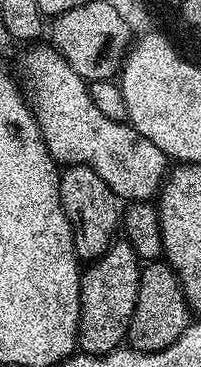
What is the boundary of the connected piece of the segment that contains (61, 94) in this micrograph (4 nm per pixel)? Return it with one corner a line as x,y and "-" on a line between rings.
33,44
28,47
25,54
25,82
29,85
27,89
28,97
31,99
31,109
36,117
43,140
51,152
51,156
62,167
67,166
86,166
111,188
111,192
117,194
118,199
132,200
134,202
147,202
158,197
159,191
167,177
167,159
165,153
147,136
143,136
138,130
125,122
107,120
95,104
91,104
89,95
89,82
63,60
63,56
58,50
54,50
52,45

